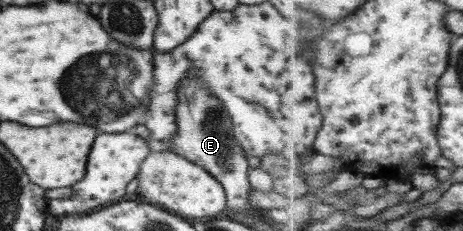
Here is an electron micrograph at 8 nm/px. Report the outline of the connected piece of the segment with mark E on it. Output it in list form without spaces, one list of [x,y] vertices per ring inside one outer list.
[[[192,76],[180,81],[176,94],[176,133],[171,137],[169,151],[207,170],[220,183],[225,195],[225,209],[233,212],[245,209],[247,213],[256,213],[247,202],[250,186],[246,158],[233,139],[230,121],[225,109],[221,108],[221,101],[208,93],[208,87],[202,81],[192,79]]]

